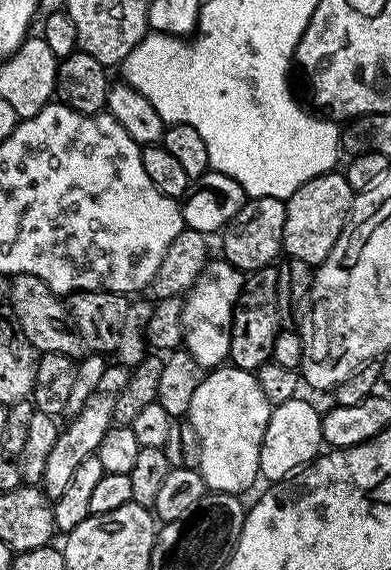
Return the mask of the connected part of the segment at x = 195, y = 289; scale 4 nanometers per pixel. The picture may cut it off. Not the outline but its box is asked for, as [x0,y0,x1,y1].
[183,260,247,371]

